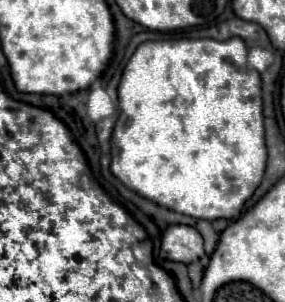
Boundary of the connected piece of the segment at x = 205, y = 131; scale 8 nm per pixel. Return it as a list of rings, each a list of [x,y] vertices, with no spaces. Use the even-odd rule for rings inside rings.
[[[180,38],[178,40],[162,40],[162,42],[144,42],[136,48],[130,62],[124,68],[120,86],[118,86],[118,102],[120,102],[120,118],[112,132],[112,144],[118,150],[112,150],[112,174],[130,190],[140,196],[186,216],[204,218],[204,220],[236,219],[241,215],[244,202],[254,194],[258,184],[262,182],[266,168],[266,144],[264,144],[264,116],[262,116],[262,92],[260,92],[260,74],[246,70],[248,48],[240,38],[232,38],[226,42],[212,38]],[[232,82],[242,82],[242,90],[232,86]]]

